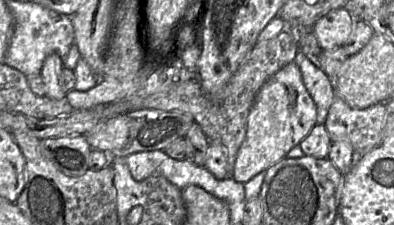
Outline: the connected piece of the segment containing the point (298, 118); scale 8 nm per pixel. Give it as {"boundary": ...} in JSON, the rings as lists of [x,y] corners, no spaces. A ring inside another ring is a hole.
{"boundary":[[[290,63],[276,72],[259,90],[247,119],[247,132],[236,155],[230,177],[246,183],[278,163],[317,124],[317,108],[307,91],[299,67]]]}

